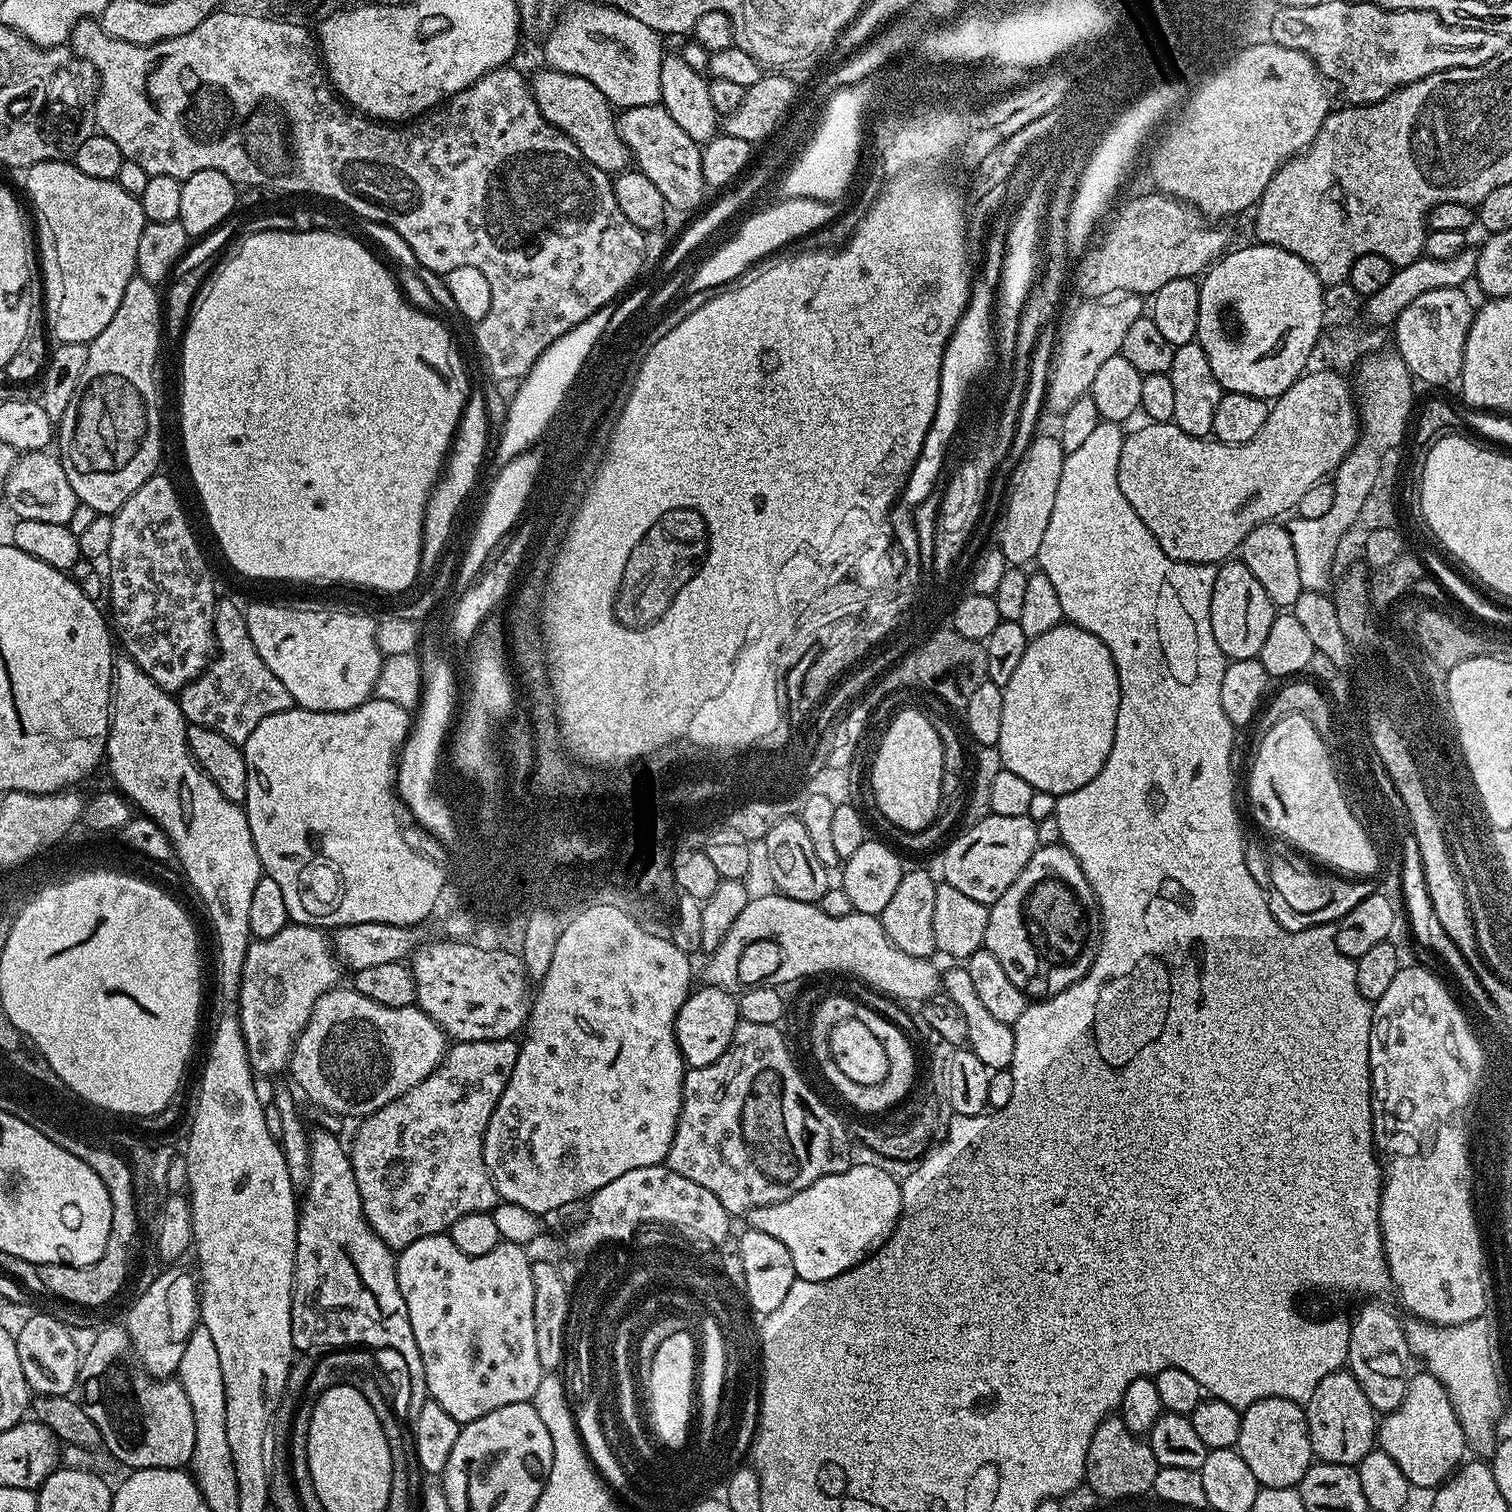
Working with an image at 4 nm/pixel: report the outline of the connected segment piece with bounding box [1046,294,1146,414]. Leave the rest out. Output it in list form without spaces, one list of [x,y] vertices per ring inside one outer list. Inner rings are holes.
[[[1124,294],[1109,302],[1104,298],[1088,298],[1072,312],[1072,317],[1059,329],[1054,359],[1048,378],[1046,404],[1056,414],[1070,410],[1078,398],[1089,395],[1092,383],[1106,358],[1117,355],[1122,346],[1122,337],[1140,316],[1145,315],[1145,297]]]

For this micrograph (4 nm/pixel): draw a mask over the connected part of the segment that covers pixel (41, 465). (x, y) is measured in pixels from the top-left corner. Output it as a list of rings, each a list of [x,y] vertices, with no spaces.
[[[47,451],[23,453],[17,459],[2,490],[5,503],[19,520],[68,524],[79,504],[59,457]]]

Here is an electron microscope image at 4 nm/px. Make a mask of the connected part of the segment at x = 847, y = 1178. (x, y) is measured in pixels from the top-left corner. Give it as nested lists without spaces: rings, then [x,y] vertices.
[[[853,1163],[842,1174],[818,1178],[806,1190],[798,1190],[782,1202],[758,1206],[746,1213],[748,1228],[771,1234],[790,1250],[794,1270],[801,1281],[822,1284],[846,1270],[859,1268],[863,1260],[881,1251],[900,1222],[900,1180],[876,1164]]]

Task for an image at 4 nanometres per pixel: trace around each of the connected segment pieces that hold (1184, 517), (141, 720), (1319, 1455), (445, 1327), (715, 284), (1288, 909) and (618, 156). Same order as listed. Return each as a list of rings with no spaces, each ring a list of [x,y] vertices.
[[[1339,371],[1299,376],[1281,396],[1277,396],[1275,400],[1271,401],[1266,426],[1262,426],[1262,430],[1258,430],[1258,434],[1254,434],[1254,438],[1250,438],[1250,442],[1224,444],[1221,440],[1215,438],[1191,436],[1183,432],[1177,424],[1171,422],[1166,424],[1148,422],[1145,423],[1145,428],[1140,428],[1137,432],[1129,431],[1125,435],[1122,454],[1118,454],[1118,486],[1126,498],[1126,502],[1130,502],[1130,506],[1134,506],[1134,514],[1138,514],[1138,518],[1142,518],[1142,522],[1146,522],[1146,530],[1150,530],[1150,534],[1154,534],[1158,546],[1162,546],[1162,550],[1171,560],[1186,562],[1187,564],[1214,565],[1227,561],[1239,549],[1241,542],[1246,538],[1246,534],[1250,534],[1250,530],[1254,530],[1254,526],[1275,521],[1283,514],[1284,508],[1295,509],[1296,504],[1302,498],[1302,494],[1306,494],[1306,490],[1310,490],[1310,486],[1314,486],[1318,481],[1333,475],[1334,470],[1339,468],[1341,462],[1348,457],[1360,435],[1358,404],[1354,399],[1354,392],[1349,381],[1347,384],[1342,377],[1344,376]]]
[[[120,658],[115,661],[112,670],[112,707],[108,721],[106,768],[108,764],[108,772],[112,775],[113,782],[116,783],[113,785],[123,792],[124,797],[132,805],[147,816],[149,820],[154,821],[170,838],[175,859],[177,861],[180,859],[180,864],[184,867],[184,876],[192,883],[193,890],[200,895],[200,900],[204,903],[209,918],[212,919],[212,928],[216,931],[216,984],[220,987],[220,992],[226,999],[235,1001],[240,995],[240,975],[242,974],[242,966],[246,962],[246,950],[254,939],[250,930],[250,897],[254,895],[254,886],[258,886],[262,869],[258,858],[258,850],[254,850],[254,838],[250,834],[248,813],[244,811],[241,805],[236,804],[230,798],[226,798],[226,794],[222,794],[222,790],[218,790],[218,786],[214,786],[211,778],[193,760],[192,752],[188,749],[188,725],[189,723],[185,720],[179,703],[173,699],[169,692],[162,690],[162,686],[158,686],[158,682],[154,682],[154,678],[150,678],[150,674],[146,674],[146,670],[142,670],[133,660],[127,658]]]
[[[1341,1370],[1334,1374],[1326,1374],[1326,1378],[1322,1378],[1322,1382],[1318,1382],[1318,1386],[1314,1386],[1314,1394],[1306,1402],[1306,1415],[1308,1417],[1308,1437],[1310,1438],[1310,1446],[1312,1447],[1313,1457],[1322,1463],[1340,1463],[1358,1466],[1362,1462],[1362,1458],[1366,1458],[1366,1454],[1370,1454],[1378,1444],[1378,1414],[1370,1406],[1370,1401],[1366,1399],[1366,1394],[1362,1394],[1362,1386],[1358,1382],[1358,1378],[1354,1378],[1351,1372]]]
[[[441,1234],[418,1238],[418,1242],[410,1242],[410,1246],[399,1249],[396,1256],[396,1277],[398,1290],[402,1290],[402,1298],[406,1298],[406,1314],[410,1318],[410,1327],[414,1330],[414,1342],[418,1342],[418,1351],[422,1354],[422,1370],[426,1370],[426,1386],[428,1395],[450,1418],[460,1425],[466,1425],[490,1414],[490,1410],[498,1410],[511,1404],[527,1404],[532,1399],[534,1390],[538,1390],[538,1382],[544,1377],[545,1370],[538,1362],[538,1346],[534,1339],[534,1274],[532,1260],[527,1256],[525,1245],[515,1244],[509,1240],[503,1241],[490,1254],[471,1256],[462,1254],[458,1246],[454,1246],[451,1235]]]
[[[788,197],[779,199],[778,203],[748,217],[730,240],[720,245],[692,276],[690,274],[685,279],[681,293],[692,298],[700,290],[718,290],[737,281],[752,264],[786,245],[788,240],[784,236],[789,236],[792,240],[806,235],[809,237],[837,221],[840,216],[837,207],[839,205],[835,201]]]
[[[1249,843],[1244,849],[1244,857],[1246,870],[1250,870],[1250,878],[1254,878],[1254,882],[1258,882],[1258,886],[1264,891],[1277,922],[1291,932],[1318,924],[1338,922],[1364,898],[1377,891],[1377,883],[1373,879],[1349,878],[1328,872],[1306,872],[1284,857],[1275,856],[1270,849],[1263,848],[1260,844]]]
[[[547,66],[541,69],[541,72],[530,76],[530,87],[534,102],[538,102],[538,110],[542,110],[546,122],[566,134],[566,138],[570,138],[570,142],[574,142],[574,146],[578,146],[586,159],[598,166],[598,170],[609,174],[625,171],[630,164],[630,153],[618,131],[617,113],[606,94],[602,94],[594,82],[586,82],[586,78],[562,74]]]

